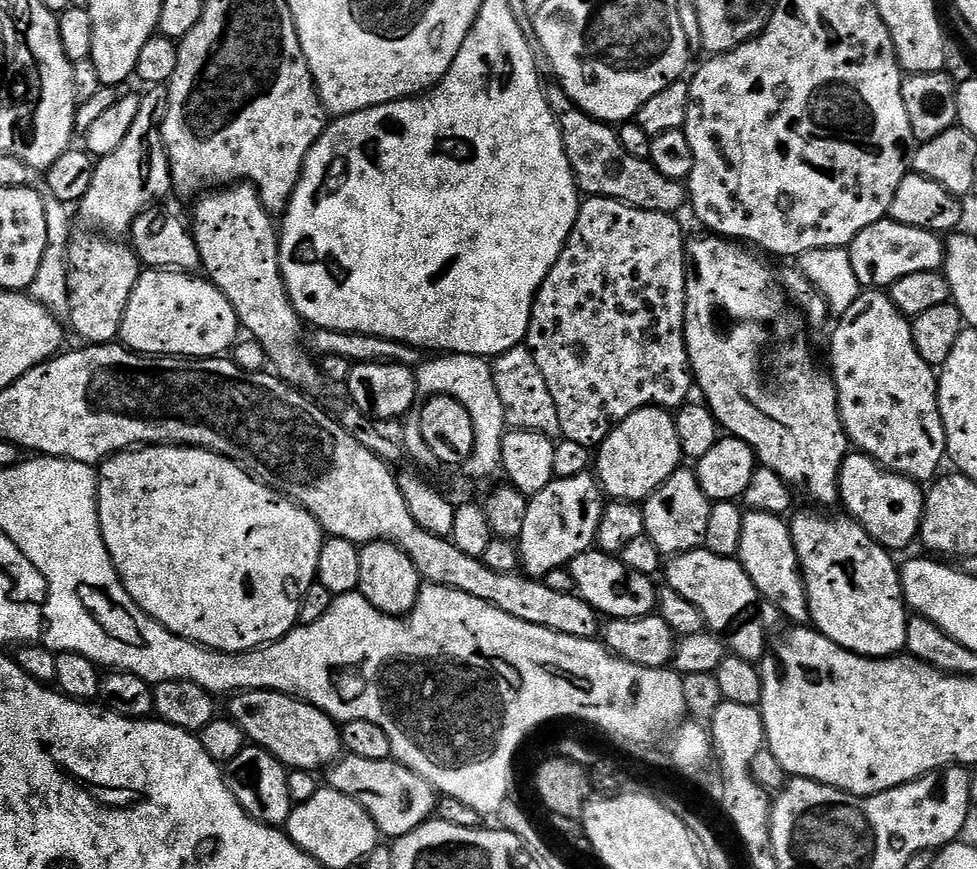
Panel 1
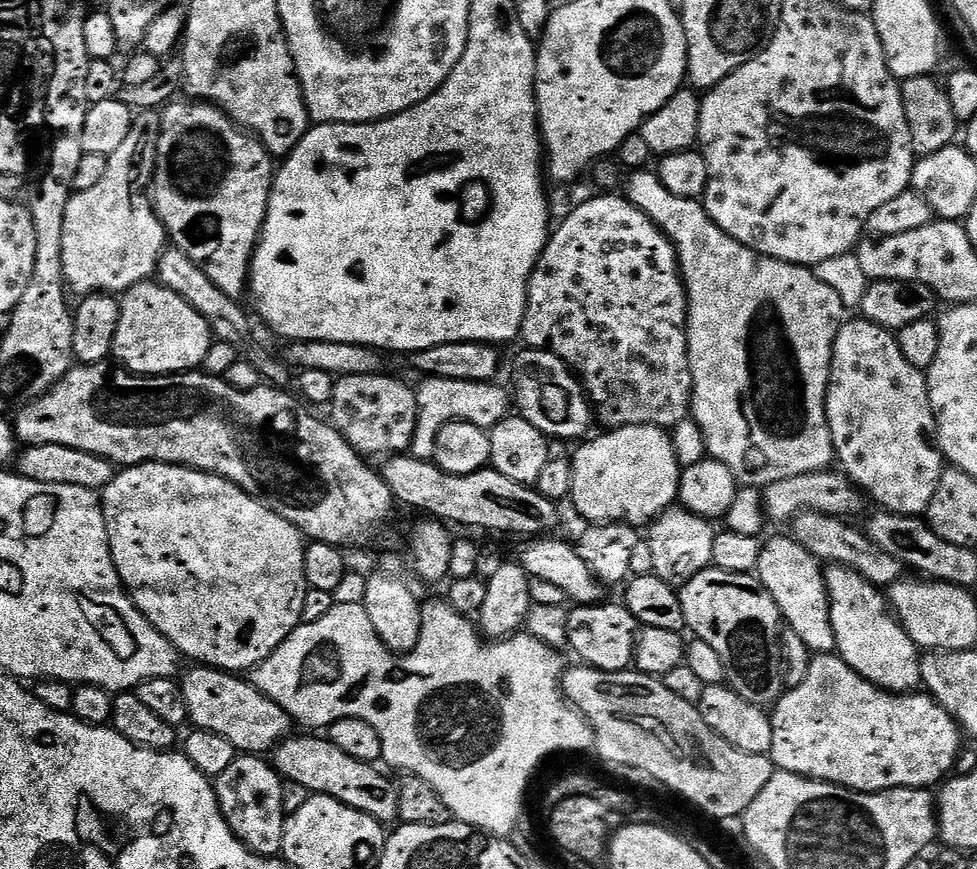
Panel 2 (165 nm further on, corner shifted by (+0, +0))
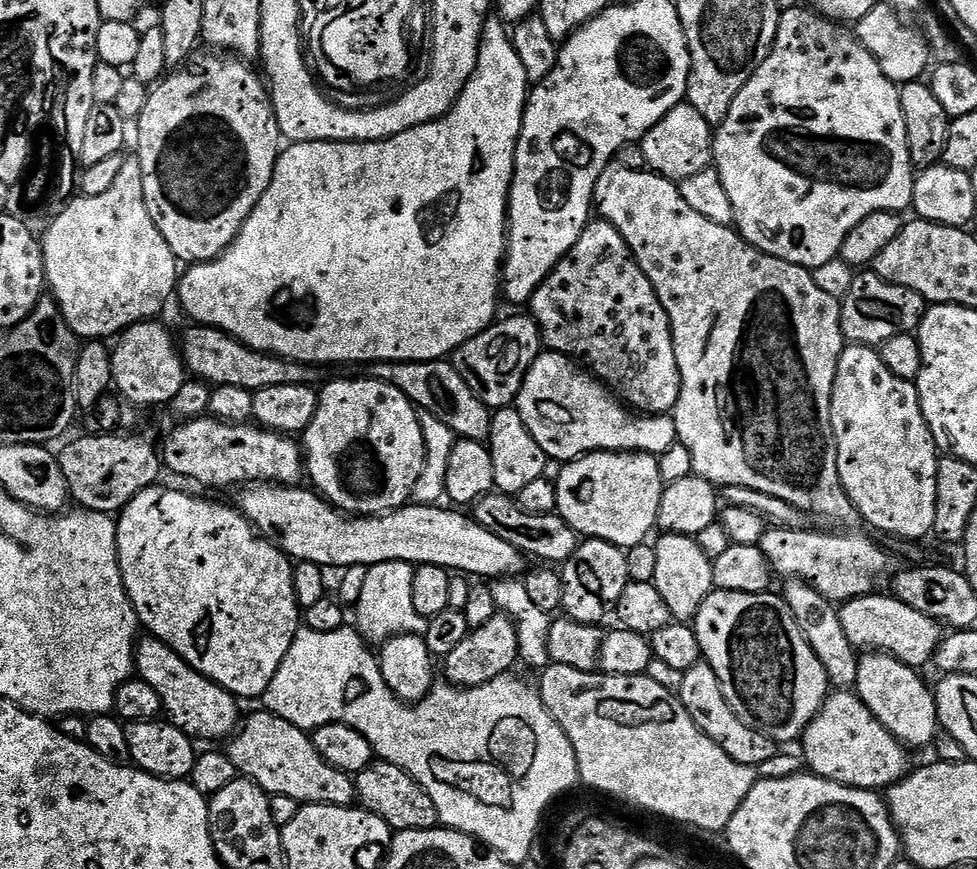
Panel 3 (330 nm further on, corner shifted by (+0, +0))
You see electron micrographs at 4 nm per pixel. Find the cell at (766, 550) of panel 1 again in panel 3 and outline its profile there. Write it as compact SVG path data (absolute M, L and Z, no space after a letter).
M792 578L785 584L788 585L782 589L784 601L790 606L794 622L798 622L806 642L810 642L810 650L818 654L818 662L822 662L822 670L826 670L829 685L836 690L855 689L860 656L857 648L850 643L842 630L837 605L804 580Z

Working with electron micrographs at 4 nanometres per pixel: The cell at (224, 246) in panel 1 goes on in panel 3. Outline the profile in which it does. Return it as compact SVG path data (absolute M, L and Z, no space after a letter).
M220 50L204 51L208 52L197 51L189 58L187 64L169 71L149 91L146 110L142 110L138 121L138 127L140 127L138 159L142 166L142 194L146 198L146 210L150 210L150 218L154 222L154 226L158 226L162 238L166 238L166 242L170 246L170 250L176 255L177 261L188 260L189 265L205 264L208 260L217 260L232 245L234 238L242 230L246 218L254 210L254 206L258 206L262 194L266 194L266 190L270 186L270 178L274 174L274 166L278 162L282 151L282 137L278 126L278 118L272 108L270 92L262 79L261 73L257 69L256 73L249 61L235 54L225 54Z

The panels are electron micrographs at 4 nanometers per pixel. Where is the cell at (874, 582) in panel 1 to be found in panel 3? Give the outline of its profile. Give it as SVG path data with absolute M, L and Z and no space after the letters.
M868 650L860 656L855 693L866 702L866 706L894 734L901 744L909 749L924 748L933 743L938 731L936 718L936 694L931 687L924 685L921 673L906 666L898 658L886 652Z

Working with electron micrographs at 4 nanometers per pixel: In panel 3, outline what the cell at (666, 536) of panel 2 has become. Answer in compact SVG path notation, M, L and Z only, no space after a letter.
M665 532L659 538L661 540L655 541L654 544L657 557L654 578L651 584L656 587L658 594L662 594L662 599L665 600L666 607L670 609L673 621L695 621L702 602L714 591L712 583L712 559L704 553L702 546L696 541L695 536L683 536L677 532Z

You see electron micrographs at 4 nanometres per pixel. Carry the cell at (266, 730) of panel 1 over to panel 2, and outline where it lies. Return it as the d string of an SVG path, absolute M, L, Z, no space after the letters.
M192 666L188 673L185 671L182 676L186 704L188 706L188 719L199 731L222 734L230 746L236 748L240 754L268 754L275 749L276 745L287 740L294 732L294 721L278 702L270 702L266 694L259 692L247 679L231 672L222 672L219 668L207 666Z

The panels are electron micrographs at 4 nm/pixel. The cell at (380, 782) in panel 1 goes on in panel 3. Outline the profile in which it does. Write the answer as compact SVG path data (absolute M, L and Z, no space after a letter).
M259 710L245 719L227 741L226 751L234 762L237 773L254 783L269 797L294 798L300 805L329 804L343 808L355 805L358 800L356 781L349 773L338 770L318 754L311 735L305 729L278 718L278 714Z

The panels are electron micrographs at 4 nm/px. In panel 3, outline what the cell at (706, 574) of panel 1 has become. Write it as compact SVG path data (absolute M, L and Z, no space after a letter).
M716 588L698 610L694 627L700 655L718 674L718 682L722 682L722 694L726 694L726 702L756 732L766 734L777 745L784 746L791 740L799 741L813 718L820 713L820 707L830 691L828 675L822 670L822 662L818 662L818 654L810 650L810 642L802 634L798 622L794 622L794 614L784 601L783 595L767 592L739 592L738 590L722 590Z

